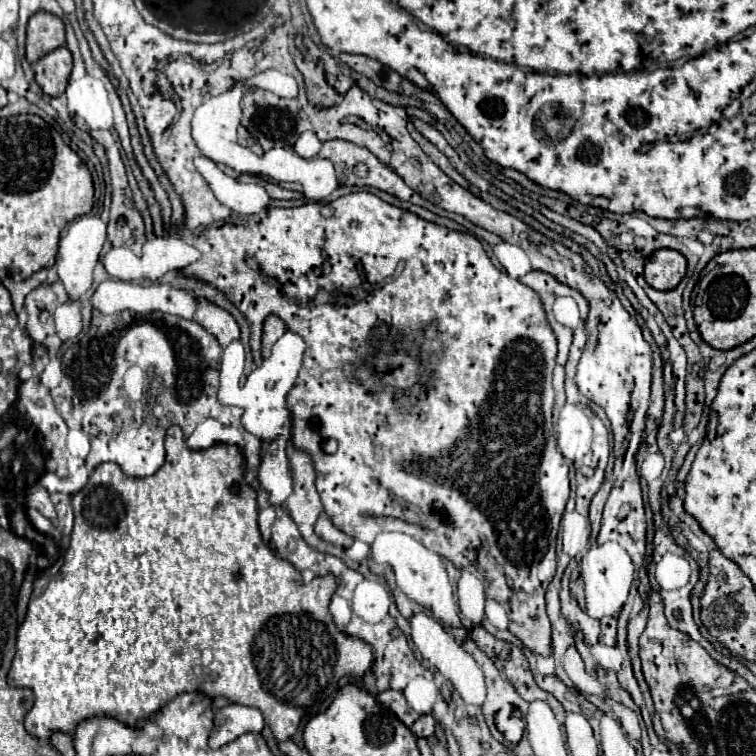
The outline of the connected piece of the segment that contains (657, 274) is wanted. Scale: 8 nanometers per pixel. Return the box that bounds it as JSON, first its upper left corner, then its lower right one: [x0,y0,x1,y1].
[644,249,686,291]

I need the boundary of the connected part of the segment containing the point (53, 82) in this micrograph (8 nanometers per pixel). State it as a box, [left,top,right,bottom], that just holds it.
[32,47,72,95]

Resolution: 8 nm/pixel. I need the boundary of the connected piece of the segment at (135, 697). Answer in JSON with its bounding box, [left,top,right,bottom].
[8,425,374,741]

